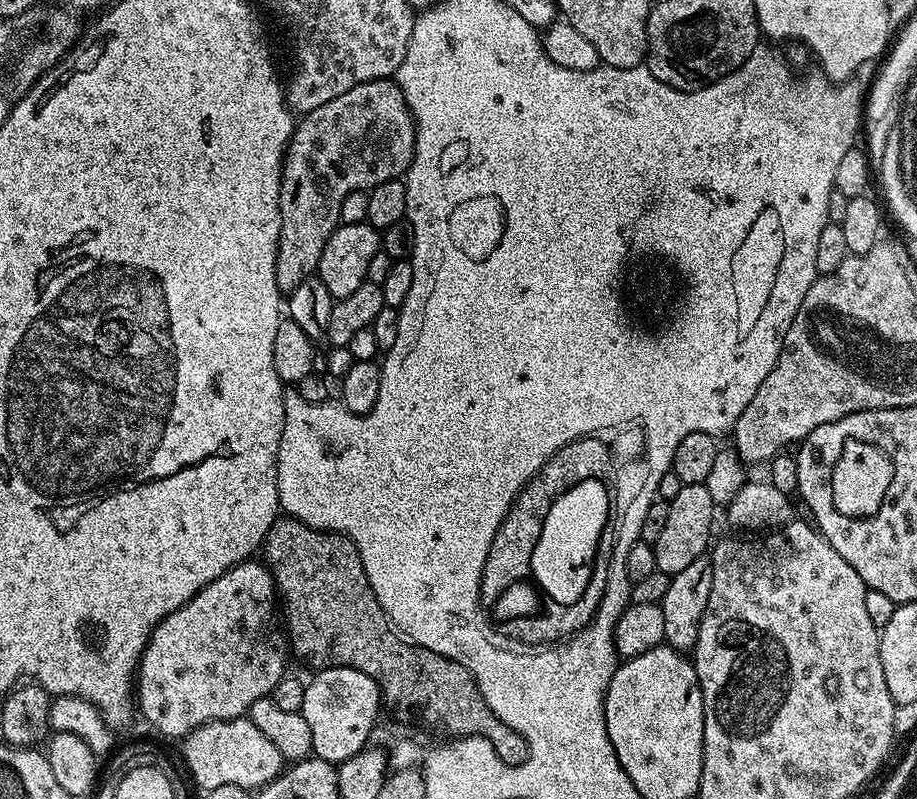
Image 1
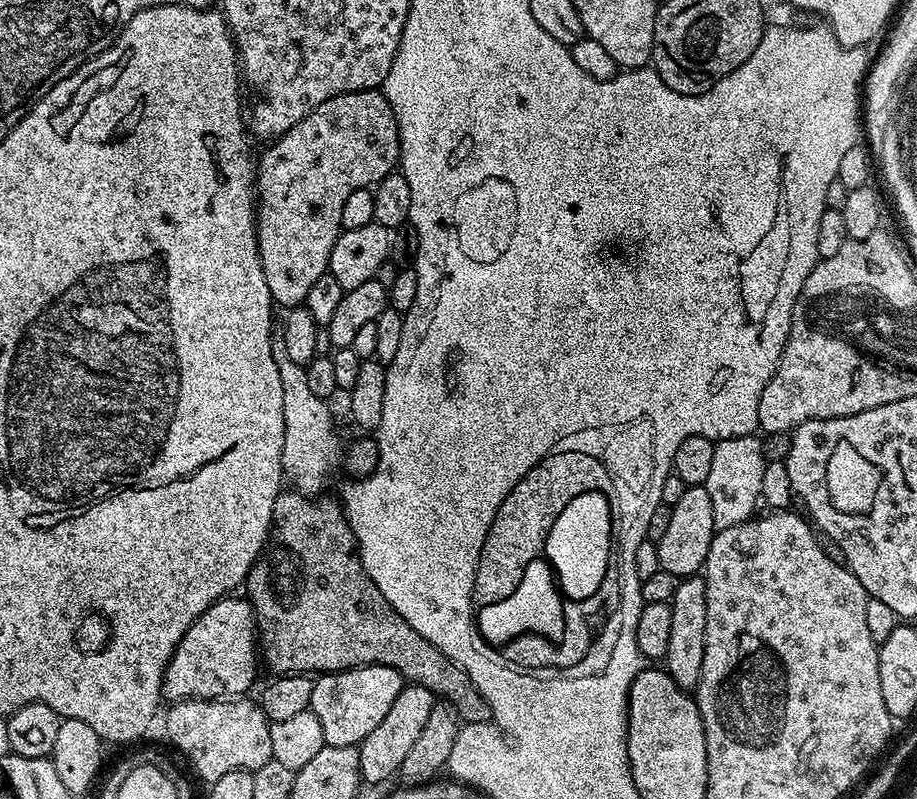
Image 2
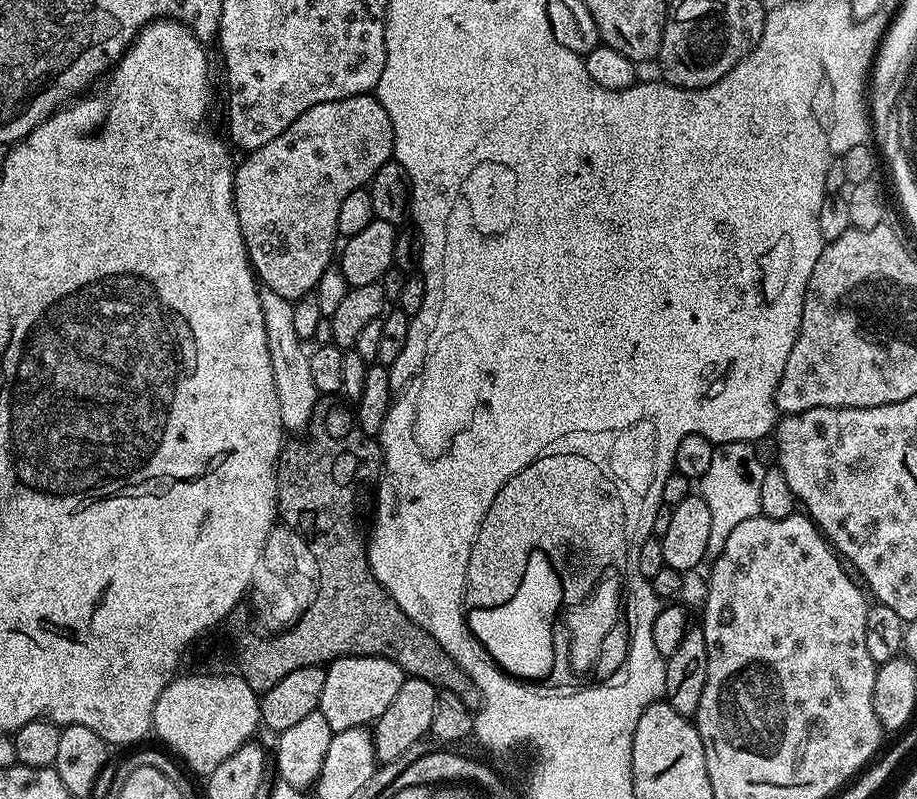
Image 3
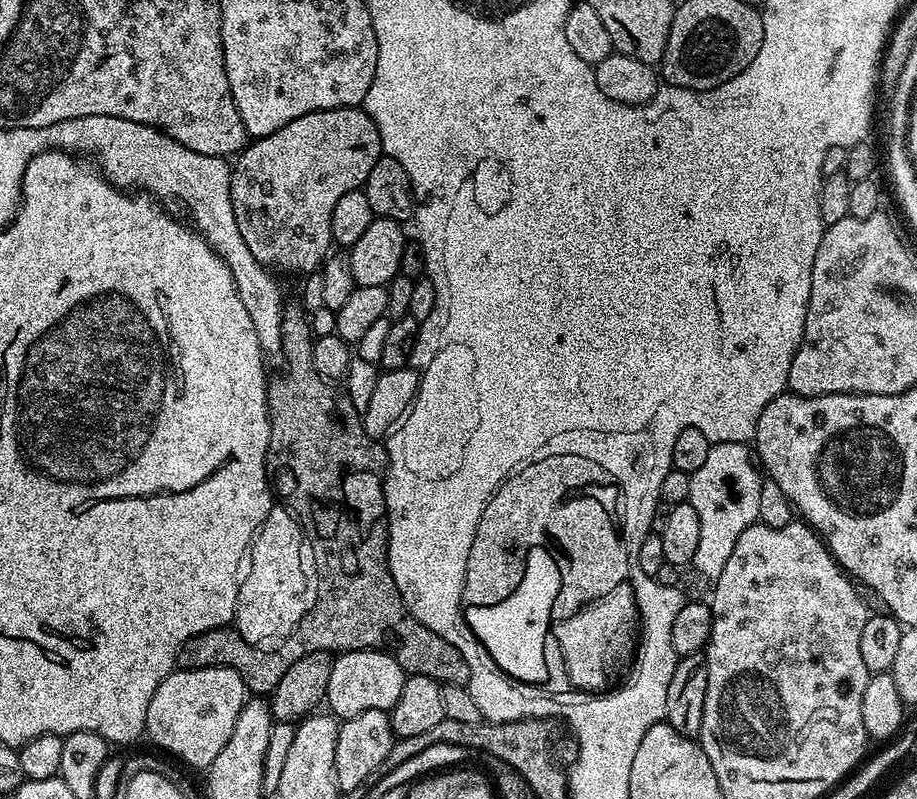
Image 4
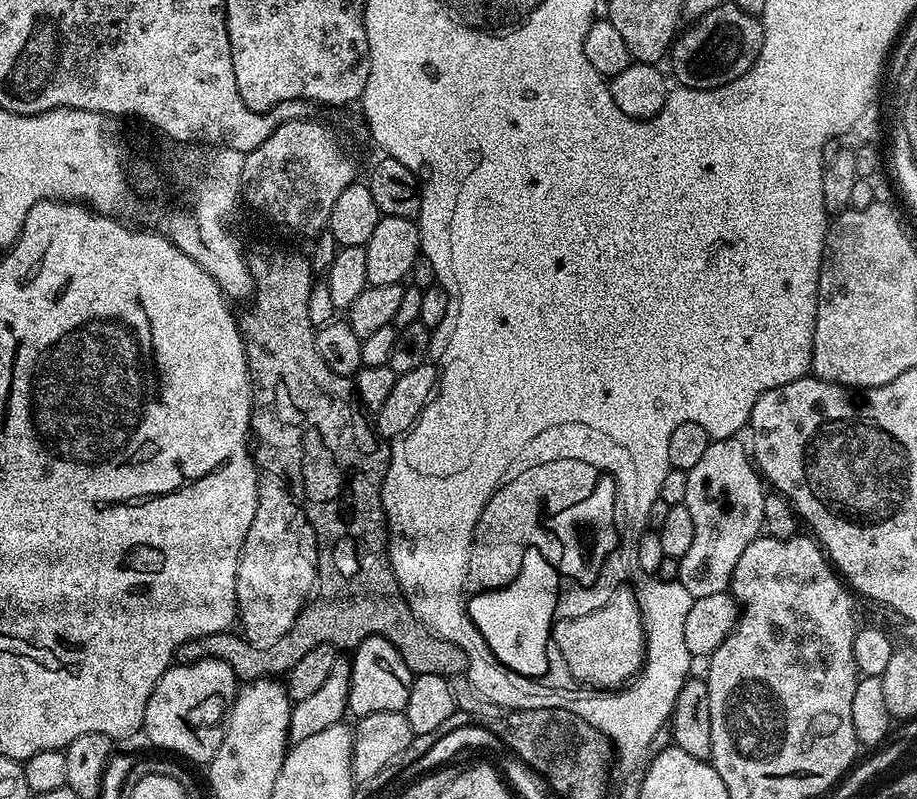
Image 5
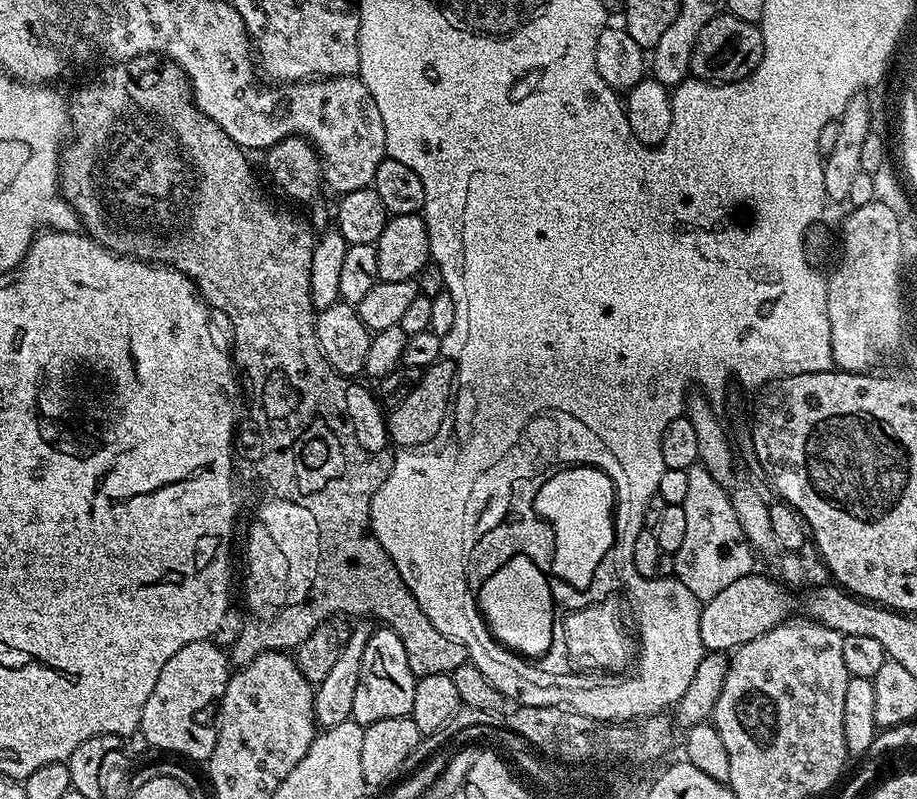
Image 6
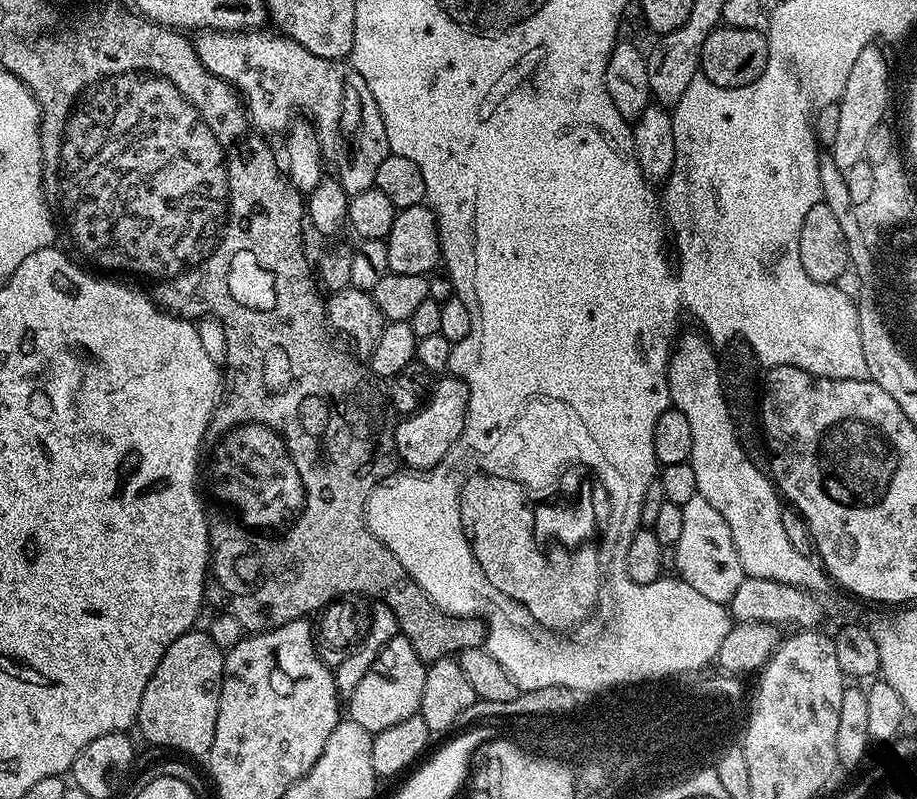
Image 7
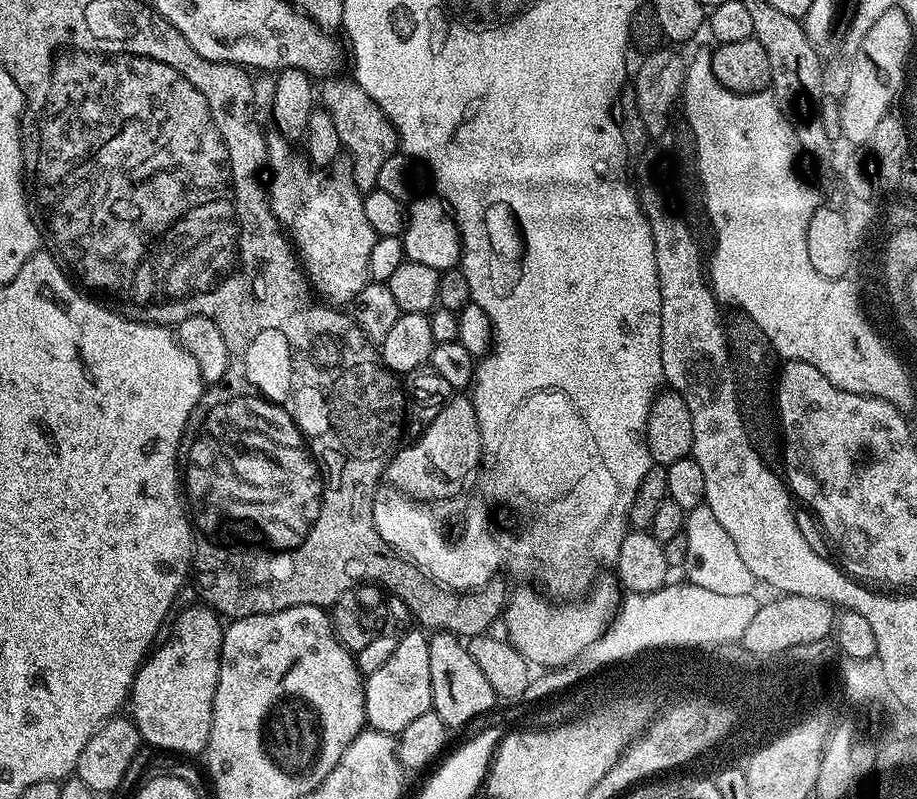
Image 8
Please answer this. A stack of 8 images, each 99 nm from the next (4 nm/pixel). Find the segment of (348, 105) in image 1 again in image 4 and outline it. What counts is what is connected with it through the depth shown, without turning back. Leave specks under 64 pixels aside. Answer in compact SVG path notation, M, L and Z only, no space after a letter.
M360 106L302 114L302 118L286 122L286 126L274 130L274 134L253 139L235 157L230 182L234 218L238 218L238 230L246 246L250 246L250 254L254 254L265 268L277 273L307 274L317 271L333 247L330 218L334 214L334 205L342 194L363 189L366 178L370 178L370 170L374 170L374 162L380 160L383 150L378 126L374 126L368 113Z

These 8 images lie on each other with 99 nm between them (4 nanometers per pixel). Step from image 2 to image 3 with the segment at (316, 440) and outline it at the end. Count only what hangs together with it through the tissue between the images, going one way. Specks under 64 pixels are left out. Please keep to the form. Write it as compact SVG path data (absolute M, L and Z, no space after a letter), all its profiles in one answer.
M265 287L260 288L260 301L262 322L266 322L266 346L270 350L270 367L274 369L274 390L278 390L278 414L282 414L284 429L292 434L300 434L312 422L312 411L318 403L318 393L310 375L308 352L294 331L294 303Z

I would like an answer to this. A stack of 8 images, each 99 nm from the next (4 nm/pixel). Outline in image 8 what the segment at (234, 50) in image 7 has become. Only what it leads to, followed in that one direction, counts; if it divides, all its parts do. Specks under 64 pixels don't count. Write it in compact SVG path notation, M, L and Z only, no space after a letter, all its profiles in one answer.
M328 78L324 84L323 107L332 113L334 126L340 132L340 143L343 151L352 159L350 171L352 181L361 193L367 194L376 188L378 170L382 170L382 162L390 158L397 151L398 141L392 124L386 118L384 111L376 105L374 98L366 94L351 79Z

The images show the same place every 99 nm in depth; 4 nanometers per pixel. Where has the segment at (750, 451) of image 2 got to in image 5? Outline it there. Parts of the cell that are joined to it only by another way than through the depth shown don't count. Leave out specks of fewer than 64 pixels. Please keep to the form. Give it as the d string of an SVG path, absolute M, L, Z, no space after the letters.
M743 439L712 440L706 446L706 454L690 469L686 478L686 498L684 503L694 518L694 543L686 554L680 557L680 584L690 590L694 598L706 598L706 594L728 592L732 583L734 566L742 558L742 550L761 535L764 519L762 502L766 495L766 484L758 471L749 449Z

